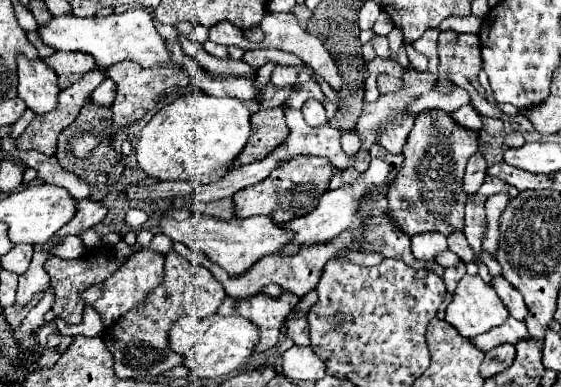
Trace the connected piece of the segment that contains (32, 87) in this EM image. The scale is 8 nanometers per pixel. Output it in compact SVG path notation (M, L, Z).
M25 55L17 57L17 71L19 71L19 85L17 95L27 103L27 107L43 115L57 105L59 85L57 75L43 59L25 59Z

